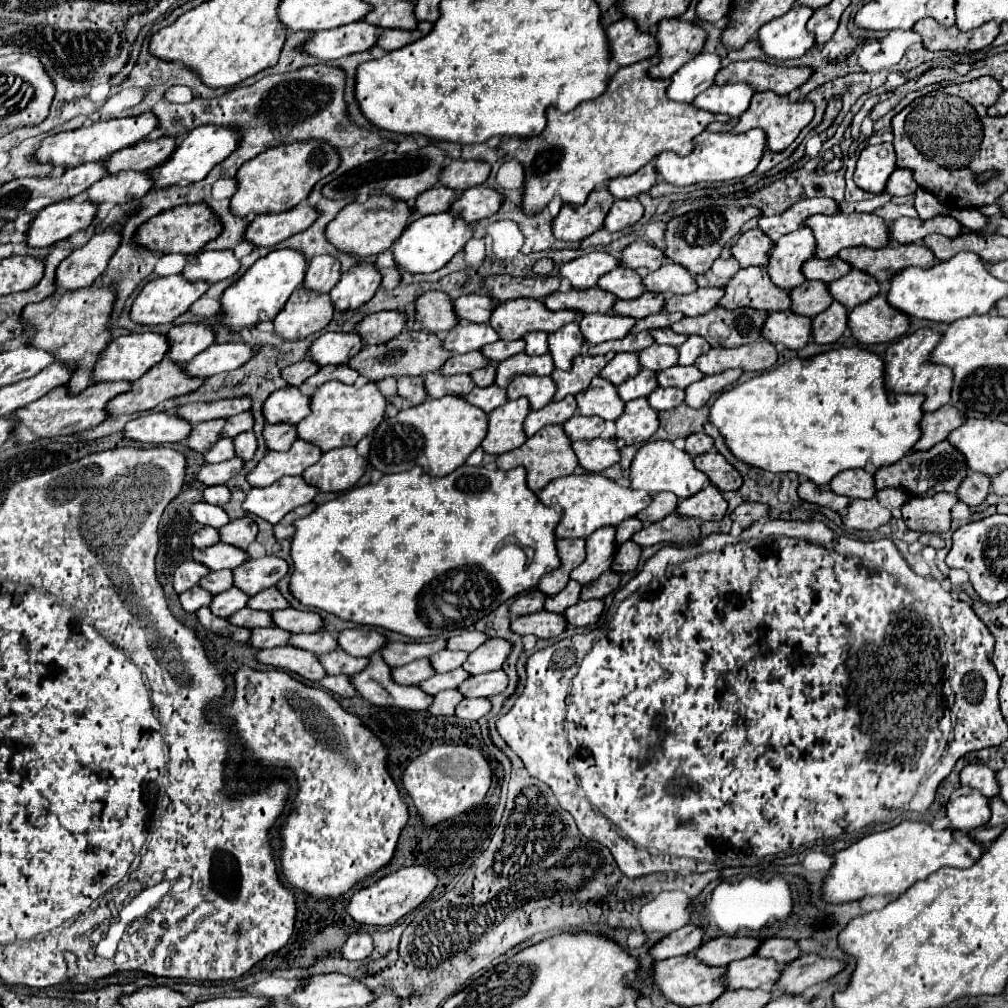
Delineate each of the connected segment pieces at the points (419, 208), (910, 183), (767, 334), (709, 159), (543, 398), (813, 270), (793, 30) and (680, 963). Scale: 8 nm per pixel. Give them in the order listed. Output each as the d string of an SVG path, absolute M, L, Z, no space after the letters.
M436 185L412 201L412 213L414 213L414 217L420 217L420 215L432 215L432 213L448 211L452 201L456 201L456 197L458 197L458 193L454 189Z
M906 167L896 169L886 185L886 191L890 195L912 195L916 193L916 189L918 189L918 183L914 181L912 169L906 169Z
M792 309L776 311L768 315L762 335L770 343L784 343L788 349L800 351L812 337L812 319L798 315Z
M752 129L740 135L730 135L730 133L700 133L698 137L694 137L694 149L690 155L686 157L678 157L672 151L664 151L654 159L654 167L656 173L660 175L660 179L664 179L670 185L694 185L694 183L702 183L702 181L730 181L736 177L746 177L750 175L762 153L764 153L766 145L764 145L764 133L760 133L760 129Z
M524 375L514 377L512 385L508 385L508 399L528 397L530 409L542 409L548 405L556 393L556 383L552 377L536 377L536 375Z
M810 257L802 265L802 273L806 279L820 279L824 283L832 283L832 281L844 277L848 271L852 271L852 265L840 257L832 257L832 259Z
M794 5L786 15L760 27L756 39L764 55L778 61L802 57L814 45L812 33L806 31L806 21L810 15L812 9Z
M688 953L688 955L656 961L652 969L652 981L654 987L670 1003L680 1007L694 1007L694 1005L708 1005L716 997L720 997L720 993L724 993L724 985L720 985L720 973L724 973L724 967L708 967Z

